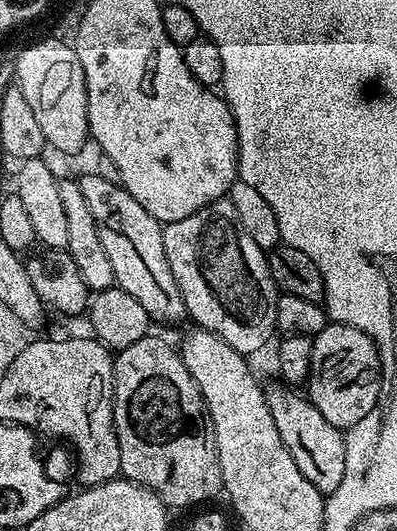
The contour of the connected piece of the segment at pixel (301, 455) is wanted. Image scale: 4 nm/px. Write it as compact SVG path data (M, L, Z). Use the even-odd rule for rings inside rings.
M283 383L267 385L264 401L270 410L270 418L274 418L274 426L278 426L278 434L282 434L286 450L290 450L294 462L298 462L298 470L314 482L319 492L331 494L338 490L342 474L346 474L344 432L330 426L330 422L322 418L322 410L318 410L318 406L314 406L303 391L289 390Z

